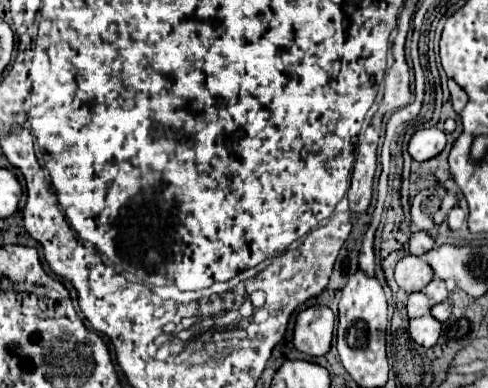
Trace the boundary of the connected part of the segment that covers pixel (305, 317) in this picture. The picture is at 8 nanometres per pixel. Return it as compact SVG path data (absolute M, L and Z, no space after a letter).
M326 305L306 307L298 313L294 325L294 345L310 357L328 353L334 331L334 313Z

